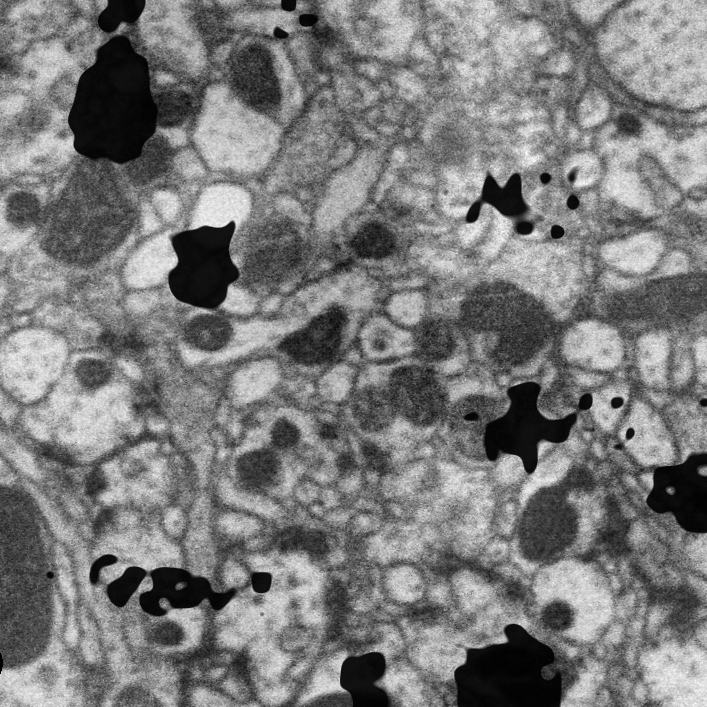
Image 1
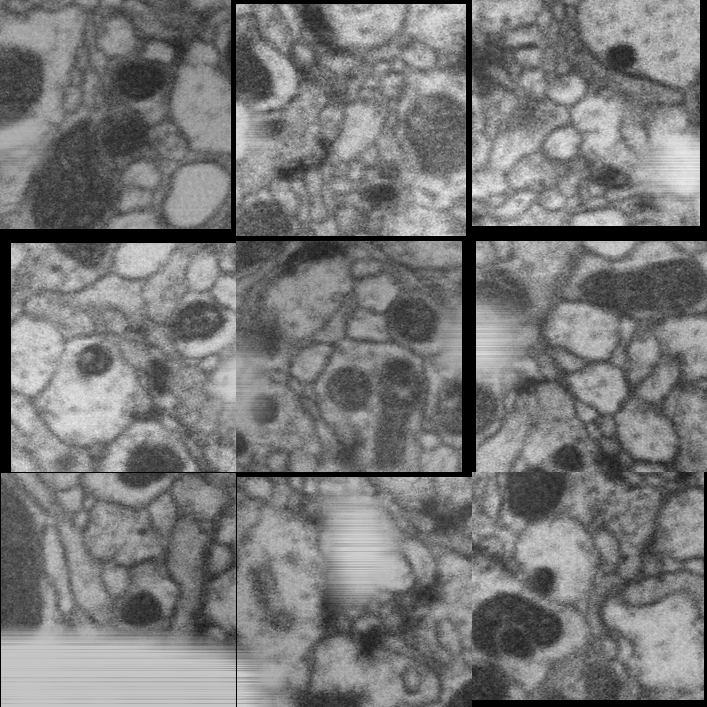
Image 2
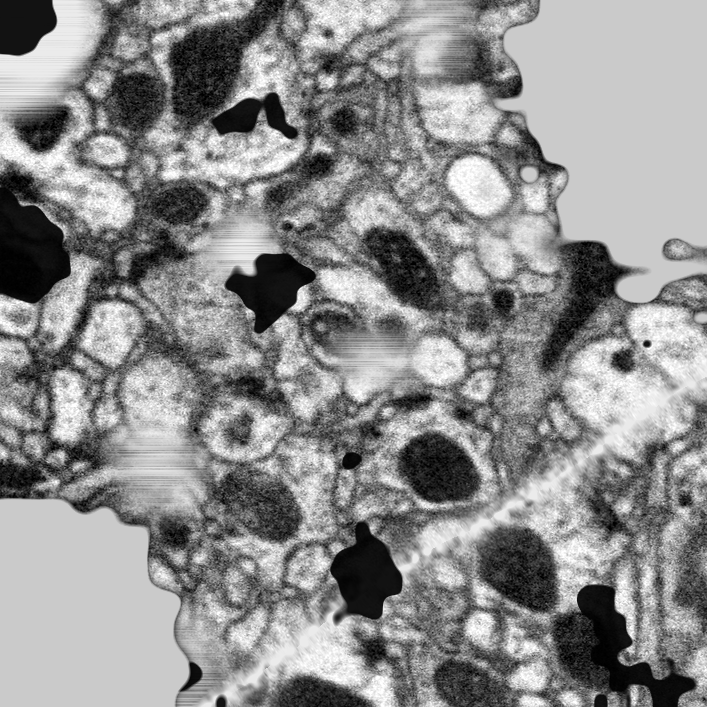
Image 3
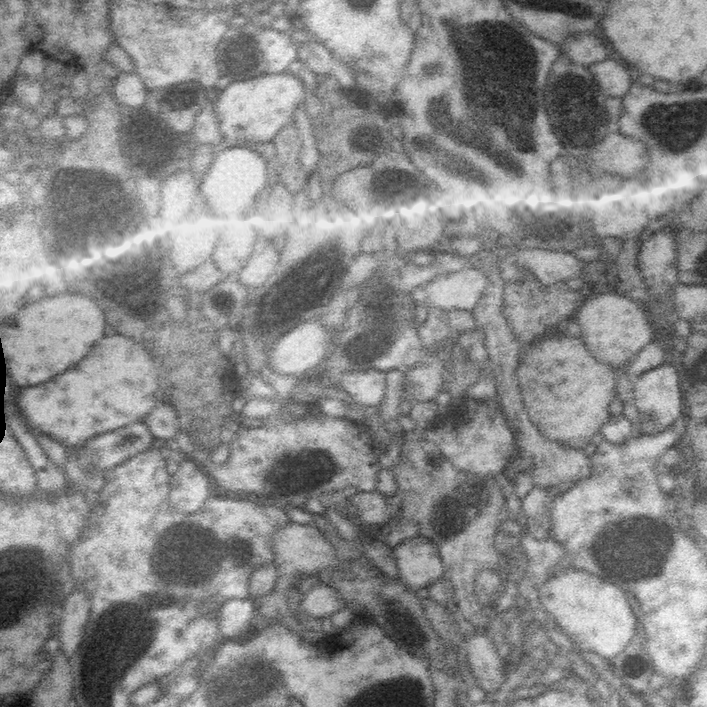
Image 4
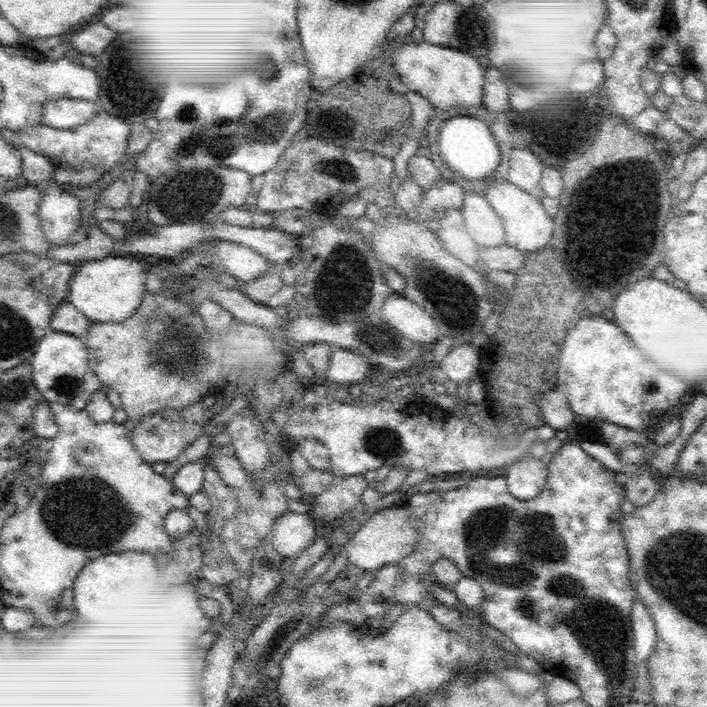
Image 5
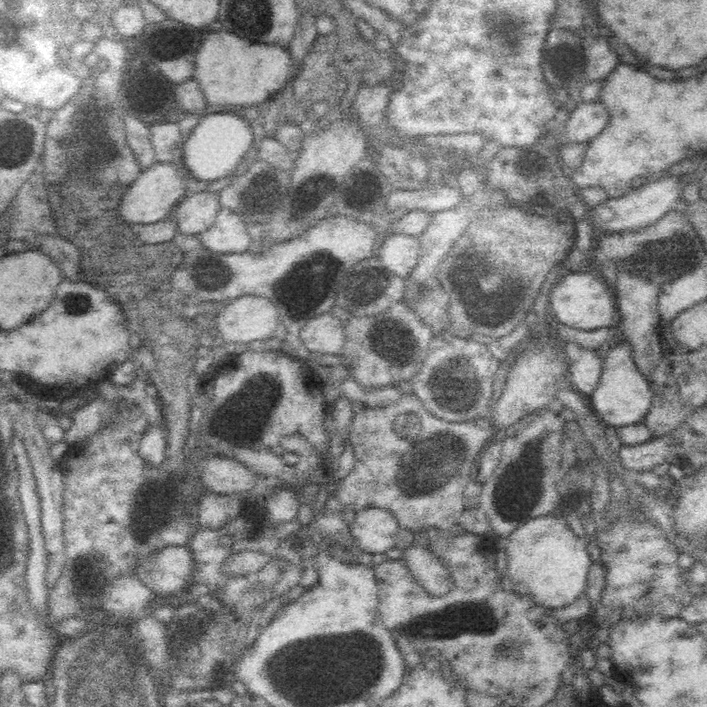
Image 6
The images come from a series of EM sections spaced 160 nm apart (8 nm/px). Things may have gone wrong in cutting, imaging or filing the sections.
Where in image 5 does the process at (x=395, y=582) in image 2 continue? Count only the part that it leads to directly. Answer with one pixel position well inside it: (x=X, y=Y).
(x=292, y=533)

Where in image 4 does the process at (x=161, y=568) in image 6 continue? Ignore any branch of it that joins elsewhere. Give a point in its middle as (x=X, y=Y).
(x=236, y=617)

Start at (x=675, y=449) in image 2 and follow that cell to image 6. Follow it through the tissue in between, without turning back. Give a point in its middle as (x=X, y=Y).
(x=624, y=396)

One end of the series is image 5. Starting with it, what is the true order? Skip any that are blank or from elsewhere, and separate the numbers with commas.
5, 4, 3, 6, 1, 2

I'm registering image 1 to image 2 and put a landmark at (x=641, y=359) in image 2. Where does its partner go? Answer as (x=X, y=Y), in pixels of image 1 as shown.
(x=647, y=376)

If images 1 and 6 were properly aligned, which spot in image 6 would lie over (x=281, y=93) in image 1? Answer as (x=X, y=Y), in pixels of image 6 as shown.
(x=277, y=39)

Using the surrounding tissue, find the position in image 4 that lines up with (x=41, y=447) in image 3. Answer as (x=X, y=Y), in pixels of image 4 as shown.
(x=681, y=450)

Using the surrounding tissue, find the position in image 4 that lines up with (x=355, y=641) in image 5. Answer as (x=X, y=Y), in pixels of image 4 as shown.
(x=354, y=659)

